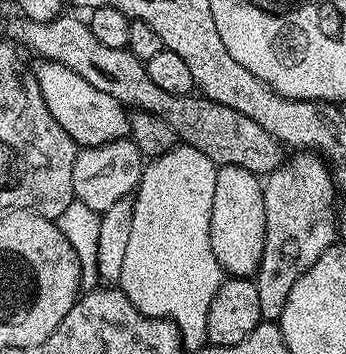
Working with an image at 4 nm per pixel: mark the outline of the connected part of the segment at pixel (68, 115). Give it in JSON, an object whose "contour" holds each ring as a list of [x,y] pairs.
{"contour":[[[51,61],[41,62],[35,68],[36,80],[42,89],[42,101],[46,101],[46,109],[54,116],[54,121],[70,133],[77,148],[97,147],[110,141],[129,138],[129,112],[121,103],[114,101],[110,93],[102,93],[102,89],[94,89],[90,81],[78,77],[74,69],[66,69],[66,65]]]}

